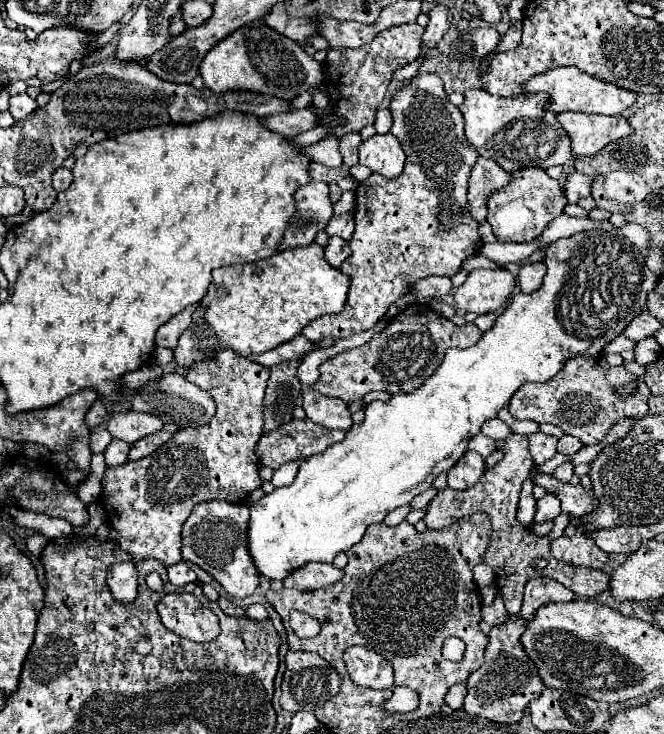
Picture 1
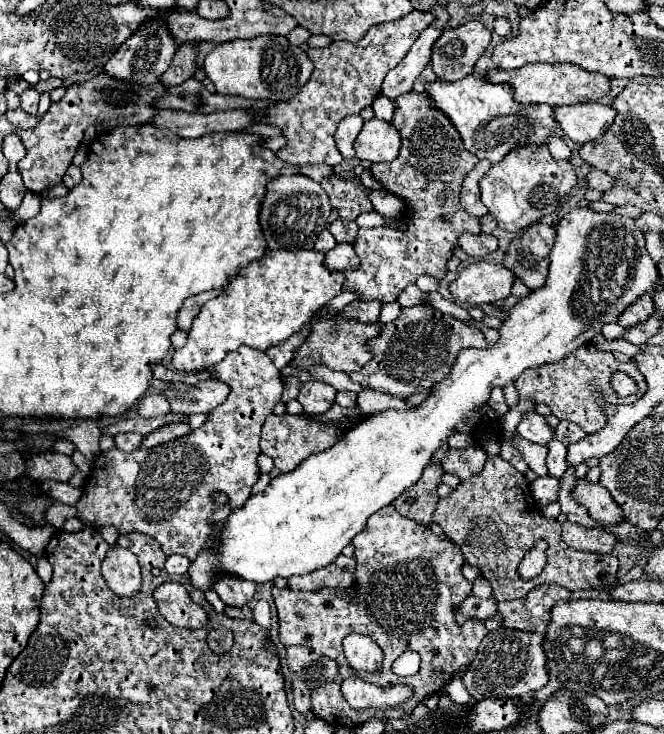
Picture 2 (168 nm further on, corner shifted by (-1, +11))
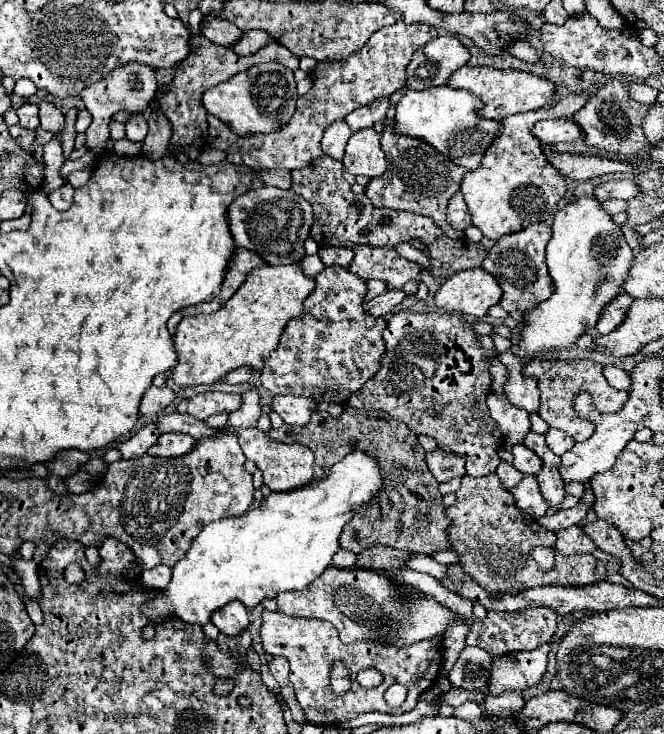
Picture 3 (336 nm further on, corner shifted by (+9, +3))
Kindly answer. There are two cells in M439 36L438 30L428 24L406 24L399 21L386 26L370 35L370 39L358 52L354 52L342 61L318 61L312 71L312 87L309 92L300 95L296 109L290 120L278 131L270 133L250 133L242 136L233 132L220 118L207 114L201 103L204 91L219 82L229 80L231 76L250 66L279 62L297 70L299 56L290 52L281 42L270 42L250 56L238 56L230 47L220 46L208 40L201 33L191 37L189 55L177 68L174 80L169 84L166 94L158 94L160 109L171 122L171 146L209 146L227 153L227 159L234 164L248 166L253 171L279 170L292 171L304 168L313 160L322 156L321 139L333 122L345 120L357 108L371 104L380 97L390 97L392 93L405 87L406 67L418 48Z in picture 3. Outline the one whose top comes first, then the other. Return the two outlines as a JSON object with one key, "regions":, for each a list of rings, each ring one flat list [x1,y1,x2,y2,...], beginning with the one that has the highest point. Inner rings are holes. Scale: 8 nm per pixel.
{"regions":[[[399,21,386,26,377,32,370,35,370,39,358,52,354,52,342,61,318,61,316,68,312,71,313,78,312,87,309,92,300,95,296,101,296,109,294,115,291,115,290,120,284,123,278,131,270,133,250,133,250,135,242,136,233,132,232,129,224,124,220,118,212,114,207,114,208,133,206,146,217,148,227,153,227,159,234,164,248,166,253,171,263,170,279,170,292,171,299,168,304,168,313,160,322,156,321,139,322,136,333,122,345,120,350,113,357,108,371,104,371,102,380,97,390,97,392,93,405,87,407,80,406,67,410,64,412,55,418,48,422,48,427,42,431,42,439,36,438,30,434,26,428,24,406,24]],[[201,33,191,37,189,55,177,68,174,80,169,84,166,94,158,94,160,109,171,122,171,146,199,146,205,147,207,143,208,123,207,111,203,109,201,103,204,91,215,86,219,82,229,80,231,76,242,72,250,66,279,62,290,68,297,70,299,64,299,56,294,52,290,52,281,42,270,42,256,53,250,53,250,56,238,56,230,47,220,46,208,40]]]}

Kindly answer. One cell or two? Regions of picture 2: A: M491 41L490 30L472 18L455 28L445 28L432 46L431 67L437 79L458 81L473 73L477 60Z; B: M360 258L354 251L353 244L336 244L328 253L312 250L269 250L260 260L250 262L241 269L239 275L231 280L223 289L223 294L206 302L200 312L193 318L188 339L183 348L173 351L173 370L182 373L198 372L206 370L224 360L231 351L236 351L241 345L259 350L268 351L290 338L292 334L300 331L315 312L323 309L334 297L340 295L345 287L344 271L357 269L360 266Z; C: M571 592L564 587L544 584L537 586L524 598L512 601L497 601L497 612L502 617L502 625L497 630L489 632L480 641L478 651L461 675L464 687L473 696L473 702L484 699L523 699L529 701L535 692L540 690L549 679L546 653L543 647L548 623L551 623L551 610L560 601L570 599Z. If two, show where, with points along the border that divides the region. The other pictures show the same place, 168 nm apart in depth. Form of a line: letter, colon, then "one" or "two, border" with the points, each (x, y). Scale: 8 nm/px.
A: one
B: two, border (325, 253), (323, 263), (328, 268), (343, 273)
C: two, border (501, 627), (505, 626), (523, 631), (541, 632), (543, 634)

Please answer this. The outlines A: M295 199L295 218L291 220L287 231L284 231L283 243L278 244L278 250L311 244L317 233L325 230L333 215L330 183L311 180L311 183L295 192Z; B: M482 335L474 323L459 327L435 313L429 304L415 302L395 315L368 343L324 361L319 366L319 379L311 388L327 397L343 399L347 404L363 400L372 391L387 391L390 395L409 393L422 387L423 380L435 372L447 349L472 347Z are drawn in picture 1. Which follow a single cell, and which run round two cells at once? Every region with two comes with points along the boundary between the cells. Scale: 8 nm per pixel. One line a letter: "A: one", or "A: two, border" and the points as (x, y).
A: one
B: one

